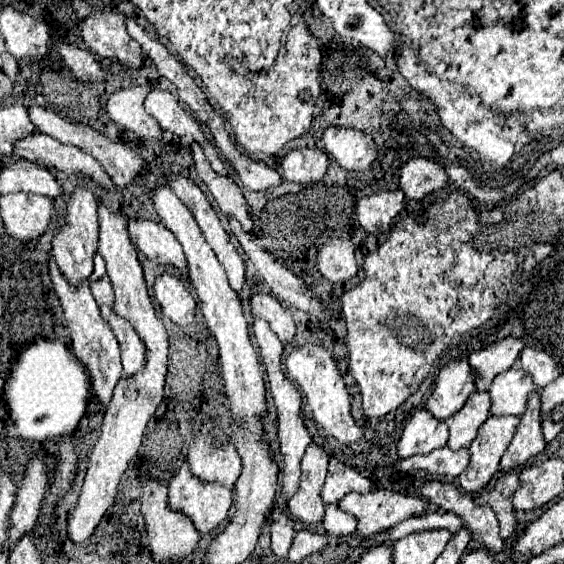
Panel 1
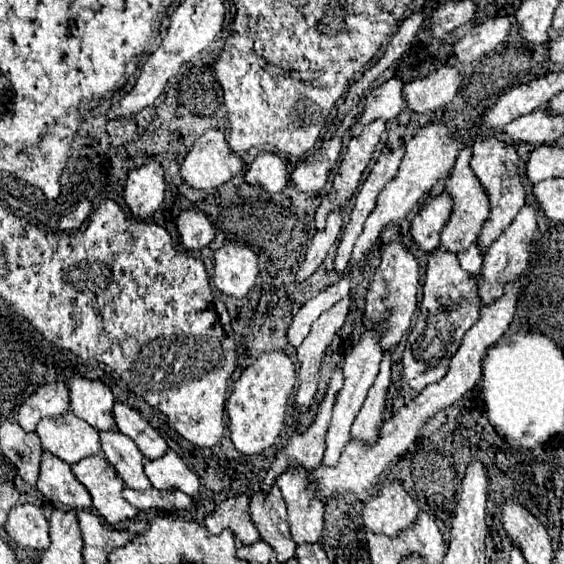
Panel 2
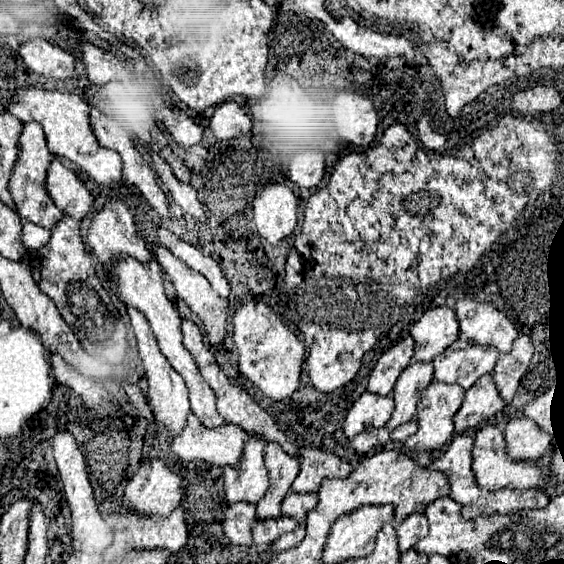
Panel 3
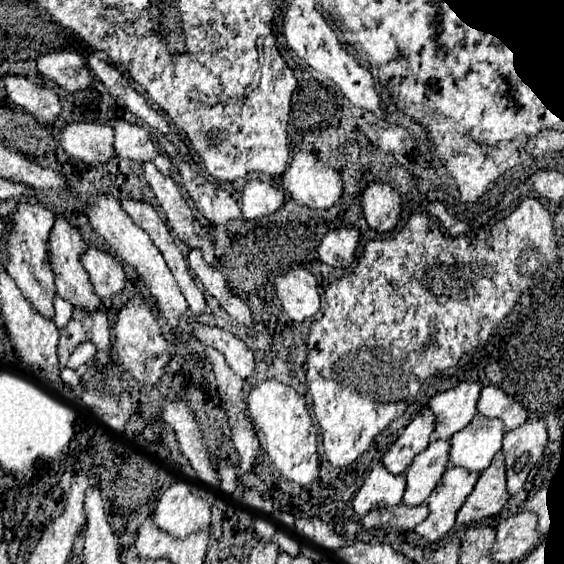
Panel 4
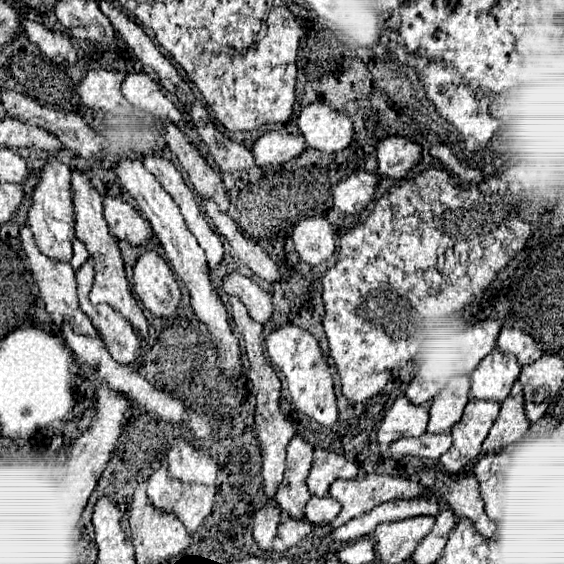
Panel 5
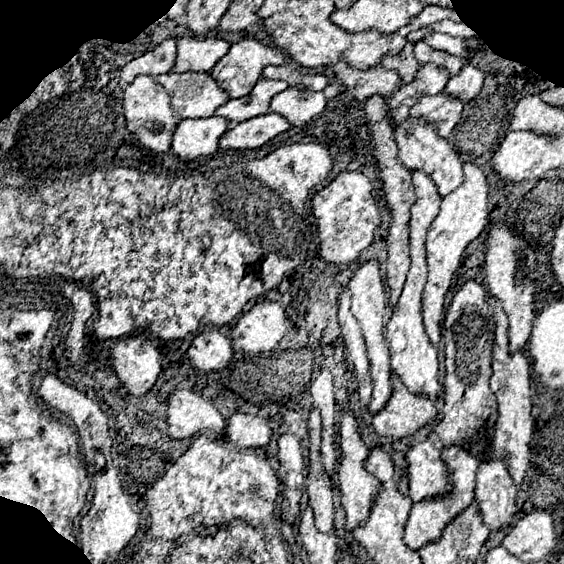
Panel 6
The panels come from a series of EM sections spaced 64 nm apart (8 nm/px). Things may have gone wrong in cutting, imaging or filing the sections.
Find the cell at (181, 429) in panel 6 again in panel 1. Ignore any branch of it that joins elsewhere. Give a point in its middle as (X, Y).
(355, 151)

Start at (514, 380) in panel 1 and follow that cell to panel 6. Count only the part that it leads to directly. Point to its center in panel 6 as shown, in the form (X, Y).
(192, 93)

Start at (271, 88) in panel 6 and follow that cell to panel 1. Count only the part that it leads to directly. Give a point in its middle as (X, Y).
(464, 426)

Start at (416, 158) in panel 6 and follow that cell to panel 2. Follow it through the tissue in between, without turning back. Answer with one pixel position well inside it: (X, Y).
(360, 466)

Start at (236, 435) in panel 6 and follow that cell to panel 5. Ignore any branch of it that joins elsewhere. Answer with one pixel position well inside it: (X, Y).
(274, 148)

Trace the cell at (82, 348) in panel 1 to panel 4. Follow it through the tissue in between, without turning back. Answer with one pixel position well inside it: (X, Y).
(38, 340)

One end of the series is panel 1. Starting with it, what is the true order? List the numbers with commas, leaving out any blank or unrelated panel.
1, 5, 4, 2, 3, 6

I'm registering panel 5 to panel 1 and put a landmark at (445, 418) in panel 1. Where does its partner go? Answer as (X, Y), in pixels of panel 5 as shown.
(429, 400)

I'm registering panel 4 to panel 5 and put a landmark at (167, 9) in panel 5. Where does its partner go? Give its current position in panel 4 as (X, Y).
(159, 62)

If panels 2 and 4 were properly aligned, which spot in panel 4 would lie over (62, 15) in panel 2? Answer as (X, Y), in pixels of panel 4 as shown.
(445, 14)

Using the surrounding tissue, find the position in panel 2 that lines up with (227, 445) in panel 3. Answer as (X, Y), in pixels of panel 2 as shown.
(318, 488)

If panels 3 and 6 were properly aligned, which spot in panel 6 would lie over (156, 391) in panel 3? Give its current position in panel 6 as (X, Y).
(456, 243)

